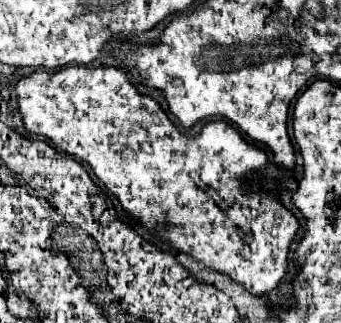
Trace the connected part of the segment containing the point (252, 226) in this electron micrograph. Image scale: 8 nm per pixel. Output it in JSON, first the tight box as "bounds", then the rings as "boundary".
{"bounds":[16,66,300,298],"boundary":[[[68,66],[68,68],[62,68],[62,70],[56,70],[56,72],[34,72],[22,80],[18,80],[16,84],[16,94],[18,94],[18,108],[20,108],[20,116],[22,116],[22,122],[26,126],[26,130],[34,136],[42,136],[44,140],[48,138],[52,142],[52,146],[60,148],[62,152],[66,152],[68,156],[76,158],[76,160],[82,160],[86,162],[92,172],[96,174],[96,178],[100,182],[104,182],[106,190],[110,194],[114,194],[118,198],[118,202],[122,204],[126,216],[130,218],[132,224],[138,224],[142,226],[146,232],[150,232],[150,236],[154,240],[158,240],[156,244],[160,244],[162,248],[166,246],[168,250],[176,250],[176,252],[182,252],[182,254],[188,254],[192,256],[196,262],[200,262],[202,266],[214,270],[214,272],[220,272],[220,274],[226,274],[230,276],[236,284],[240,284],[242,288],[246,288],[252,296],[260,298],[260,296],[266,296],[268,290],[278,290],[280,284],[282,284],[282,278],[286,276],[288,272],[288,252],[290,252],[290,244],[294,242],[298,230],[300,230],[300,222],[298,218],[276,198],[276,194],[272,192],[262,192],[262,190],[252,190],[252,186],[246,182],[248,176],[254,176],[258,172],[262,172],[266,166],[268,166],[268,156],[262,148],[254,146],[254,144],[248,144],[238,130],[234,130],[228,122],[224,120],[216,120],[216,122],[208,122],[200,128],[200,134],[196,136],[188,136],[188,134],[182,134],[174,124],[172,120],[166,116],[166,112],[162,110],[162,106],[150,98],[150,96],[144,96],[140,94],[134,84],[128,80],[126,72],[122,68],[114,68],[114,66],[106,66],[106,68],[88,68],[88,66]]]}

